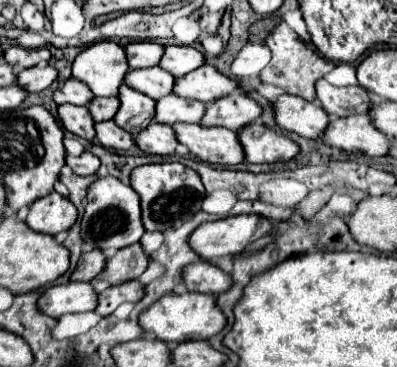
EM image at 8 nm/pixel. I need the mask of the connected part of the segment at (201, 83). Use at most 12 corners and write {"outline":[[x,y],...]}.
{"outline":[[214,66],[176,78],[180,98],[212,102],[238,82]]}

